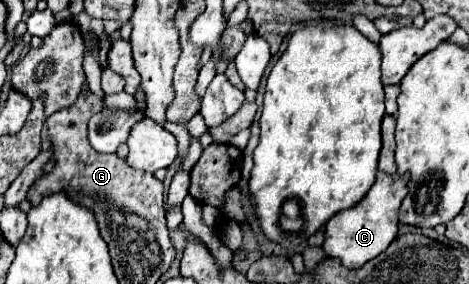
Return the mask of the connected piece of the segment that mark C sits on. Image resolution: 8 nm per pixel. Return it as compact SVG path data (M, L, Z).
M378 172L374 186L354 208L346 208L340 214L334 214L326 224L324 252L332 258L338 258L346 268L360 268L368 260L382 254L398 234L398 208L402 198L408 194L410 174L386 176Z

